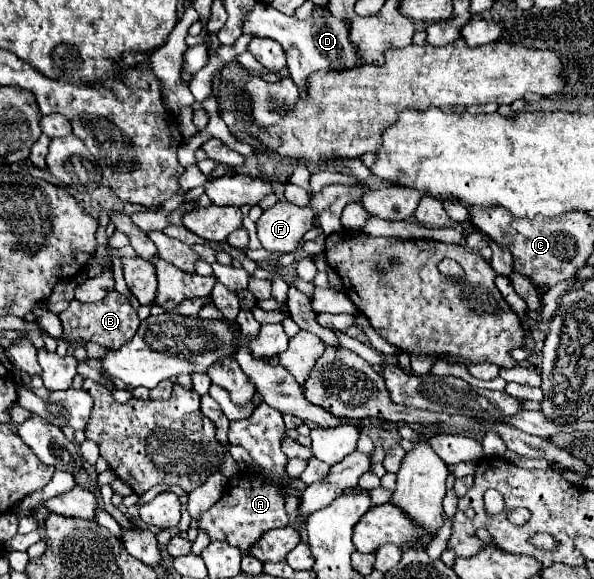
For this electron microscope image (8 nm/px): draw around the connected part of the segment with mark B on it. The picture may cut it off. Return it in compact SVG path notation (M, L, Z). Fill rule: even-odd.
M116 290L108 292L108 296L104 300L92 302L92 304L72 300L70 306L60 314L60 320L64 324L64 336L72 338L70 344L74 344L74 346L80 340L92 340L104 348L120 348L124 342L128 342L136 334L136 330L140 326L138 312L132 308L130 300Z

